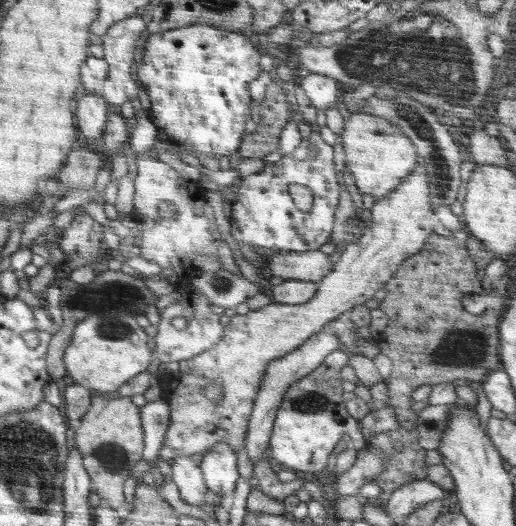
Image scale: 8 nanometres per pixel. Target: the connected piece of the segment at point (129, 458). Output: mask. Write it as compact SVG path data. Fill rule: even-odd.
M94 397L91 409L82 423L79 431L73 435L75 445L81 447L80 450L83 451L85 467L89 467L95 492L118 509L127 501L125 481L129 479L135 465L143 461L145 455L145 429L141 419L141 407L127 397L119 399Z

